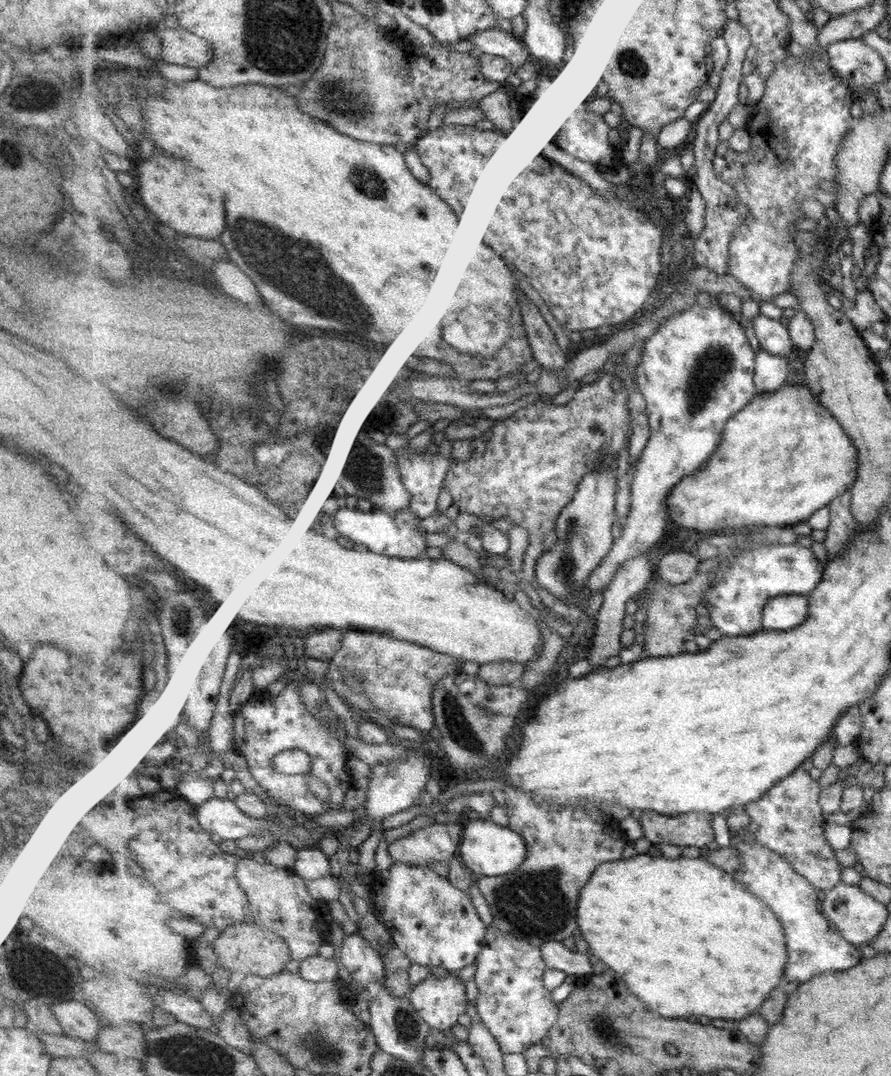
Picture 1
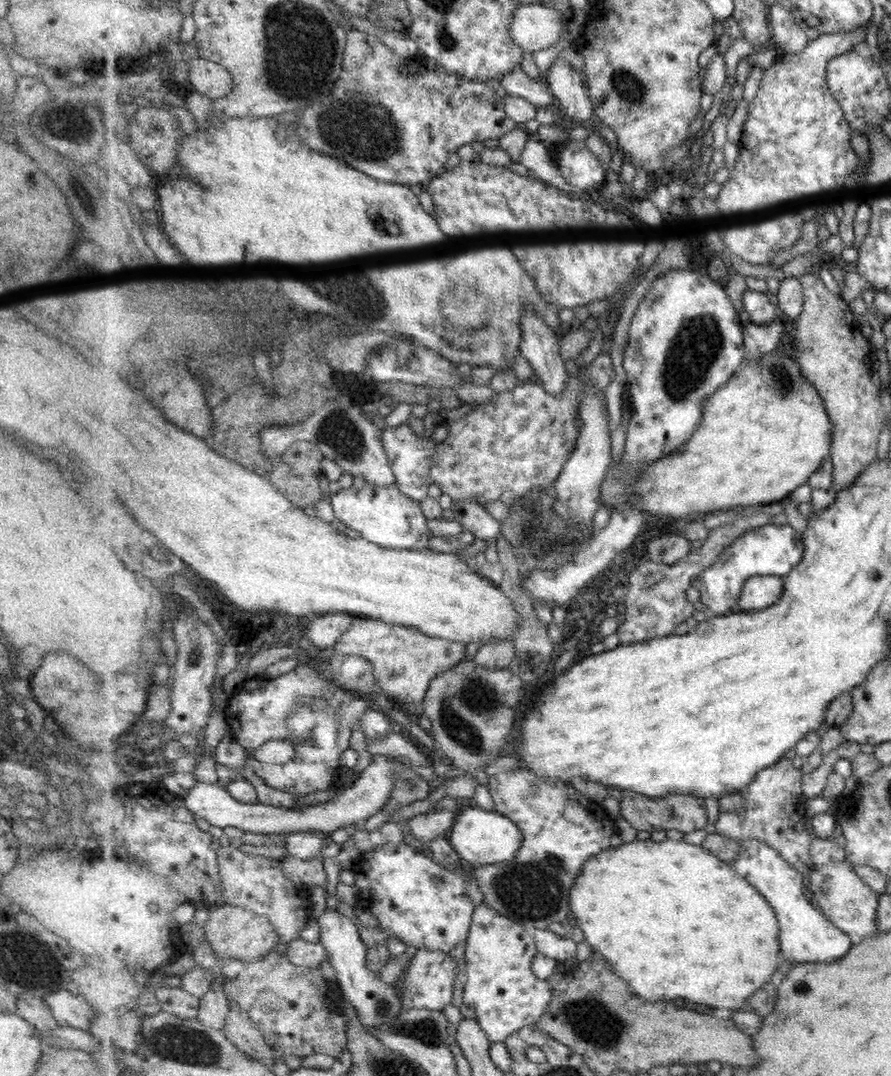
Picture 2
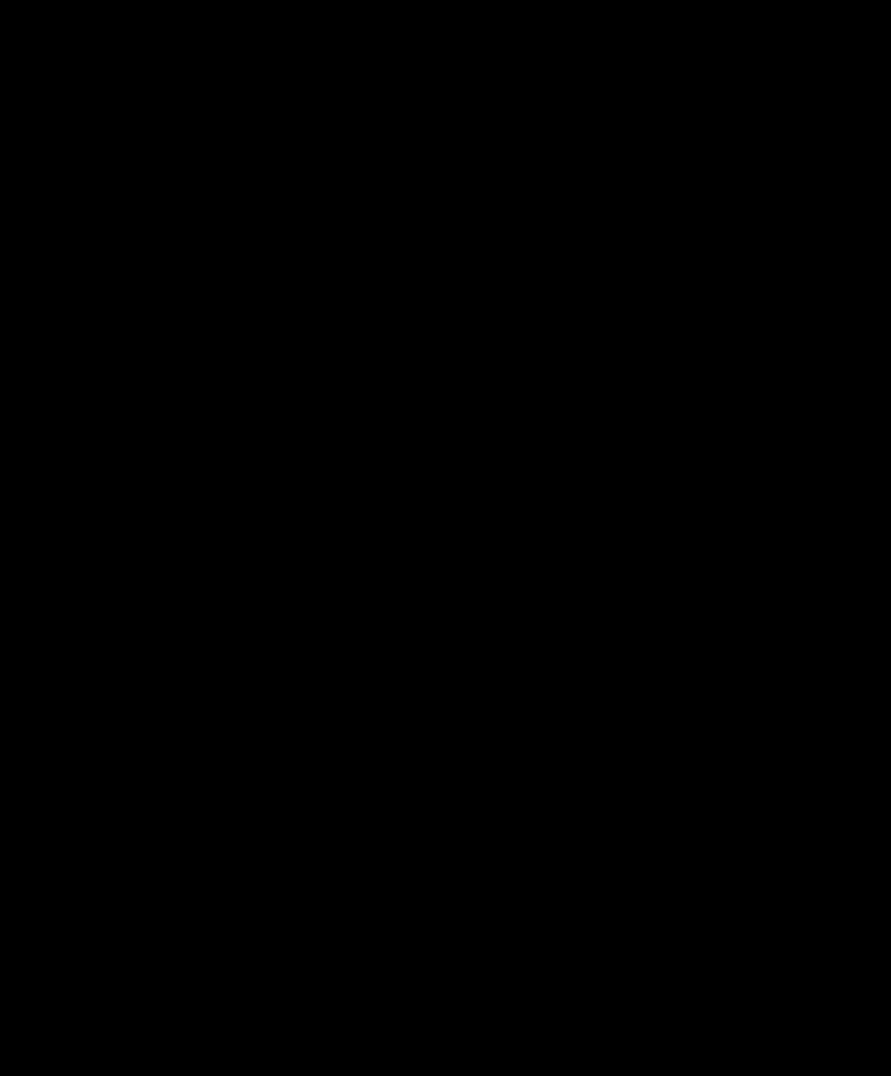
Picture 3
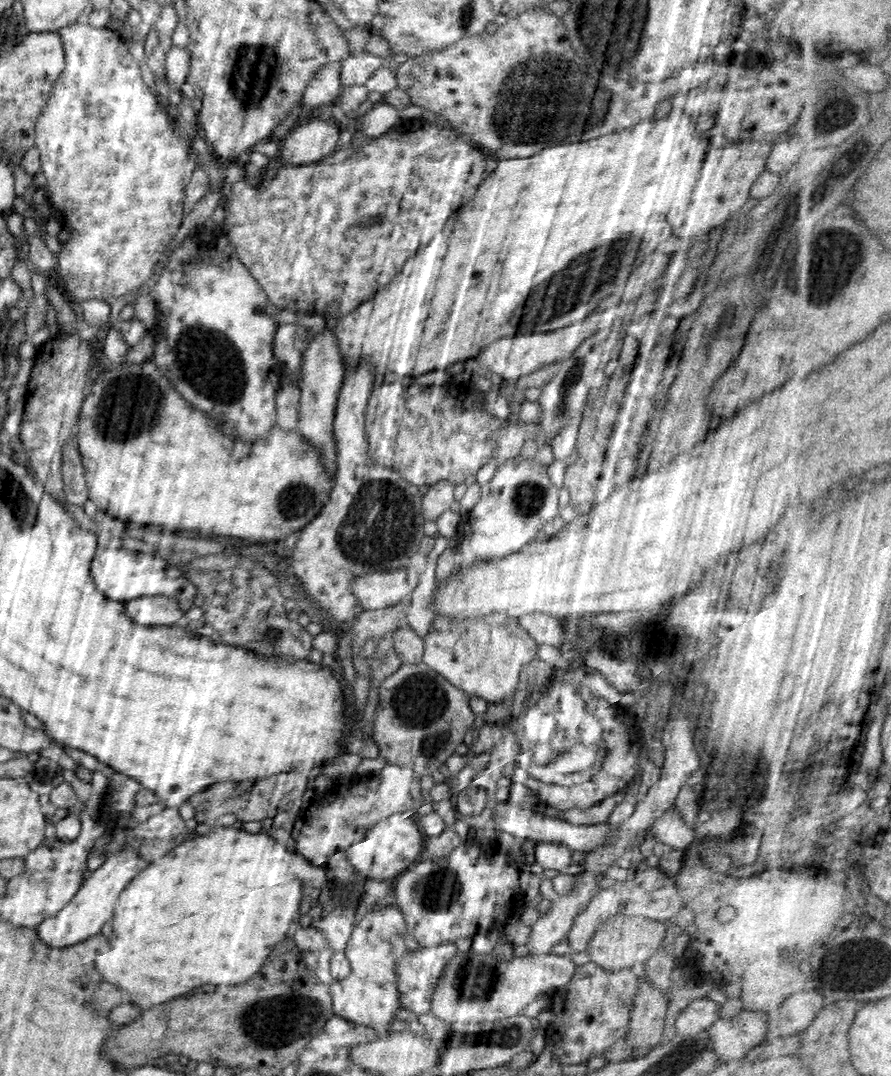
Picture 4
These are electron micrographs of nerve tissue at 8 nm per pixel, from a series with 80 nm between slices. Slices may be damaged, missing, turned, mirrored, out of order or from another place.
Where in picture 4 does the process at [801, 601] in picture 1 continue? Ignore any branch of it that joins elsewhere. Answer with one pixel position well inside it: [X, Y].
[148, 611]

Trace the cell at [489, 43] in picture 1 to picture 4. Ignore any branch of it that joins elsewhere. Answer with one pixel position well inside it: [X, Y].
[354, 69]

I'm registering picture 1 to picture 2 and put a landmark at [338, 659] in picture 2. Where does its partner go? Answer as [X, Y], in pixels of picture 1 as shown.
[343, 671]

